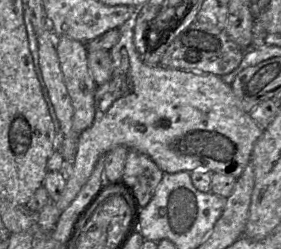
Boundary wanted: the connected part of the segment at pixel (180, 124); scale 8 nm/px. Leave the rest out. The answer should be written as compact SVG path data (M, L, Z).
M125 22L119 27L119 31L119 40L109 51L112 76L95 90L94 120L79 136L77 152L73 163L69 164L69 178L62 195L58 201L50 200L41 210L33 213L36 230L43 233L51 233L54 230L61 212L85 185L98 159L117 146L125 146L129 150L147 155L164 173L209 171L237 179L250 161L254 143L263 133L263 129L250 114L242 109L231 85L222 81L220 76L203 71L166 69L161 65L147 66L135 49L131 22Z

